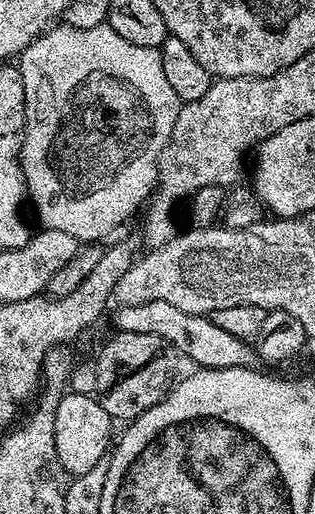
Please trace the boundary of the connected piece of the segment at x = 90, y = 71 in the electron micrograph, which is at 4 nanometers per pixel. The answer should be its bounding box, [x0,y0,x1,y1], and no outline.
[18,26,182,242]

